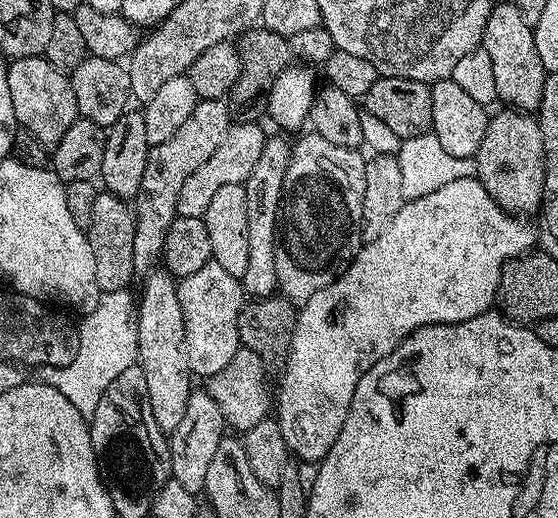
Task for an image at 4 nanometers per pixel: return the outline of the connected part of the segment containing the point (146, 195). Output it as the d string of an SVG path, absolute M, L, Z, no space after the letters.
M202 98L195 104L191 116L175 131L171 140L163 140L163 144L149 147L147 168L143 171L143 184L139 184L139 192L133 206L135 218L135 268L134 275L144 276L158 269L162 261L163 244L167 240L167 228L177 218L179 204L179 188L207 160L215 148L227 136L231 125L231 106L225 98Z

